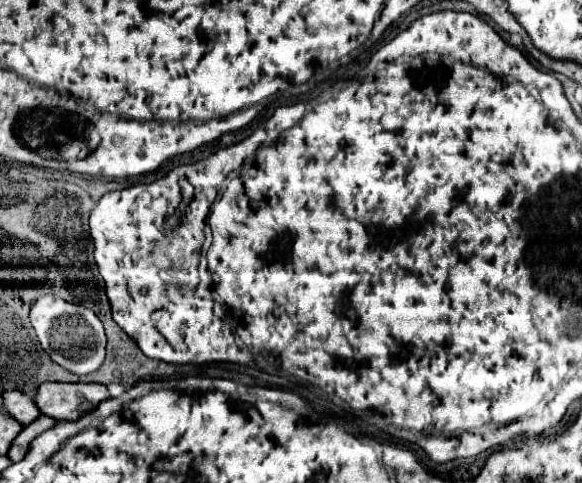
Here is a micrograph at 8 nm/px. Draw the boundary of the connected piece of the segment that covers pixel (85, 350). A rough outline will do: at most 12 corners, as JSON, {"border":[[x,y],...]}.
{"border":[[47,294],[31,308],[43,350],[65,370],[103,364],[91,308]]}

